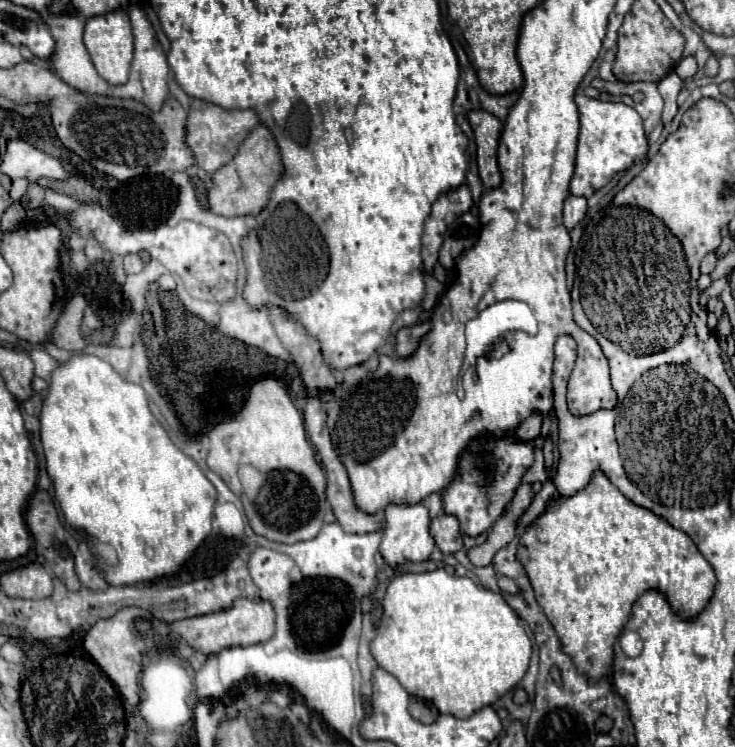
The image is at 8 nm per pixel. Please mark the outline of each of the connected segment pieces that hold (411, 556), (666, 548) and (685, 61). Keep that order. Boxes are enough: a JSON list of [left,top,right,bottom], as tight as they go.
[[380,503,434,567],[518,471,716,683],[674,55,696,79]]

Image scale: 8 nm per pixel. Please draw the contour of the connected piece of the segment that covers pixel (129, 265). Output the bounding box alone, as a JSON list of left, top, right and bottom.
[124,255,144,275]

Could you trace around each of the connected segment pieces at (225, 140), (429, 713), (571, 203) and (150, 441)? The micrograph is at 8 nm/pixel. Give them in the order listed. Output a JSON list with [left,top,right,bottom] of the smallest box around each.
[[186,99,260,173],[408,697,438,723],[564,195,588,231],[40,353,216,583]]

